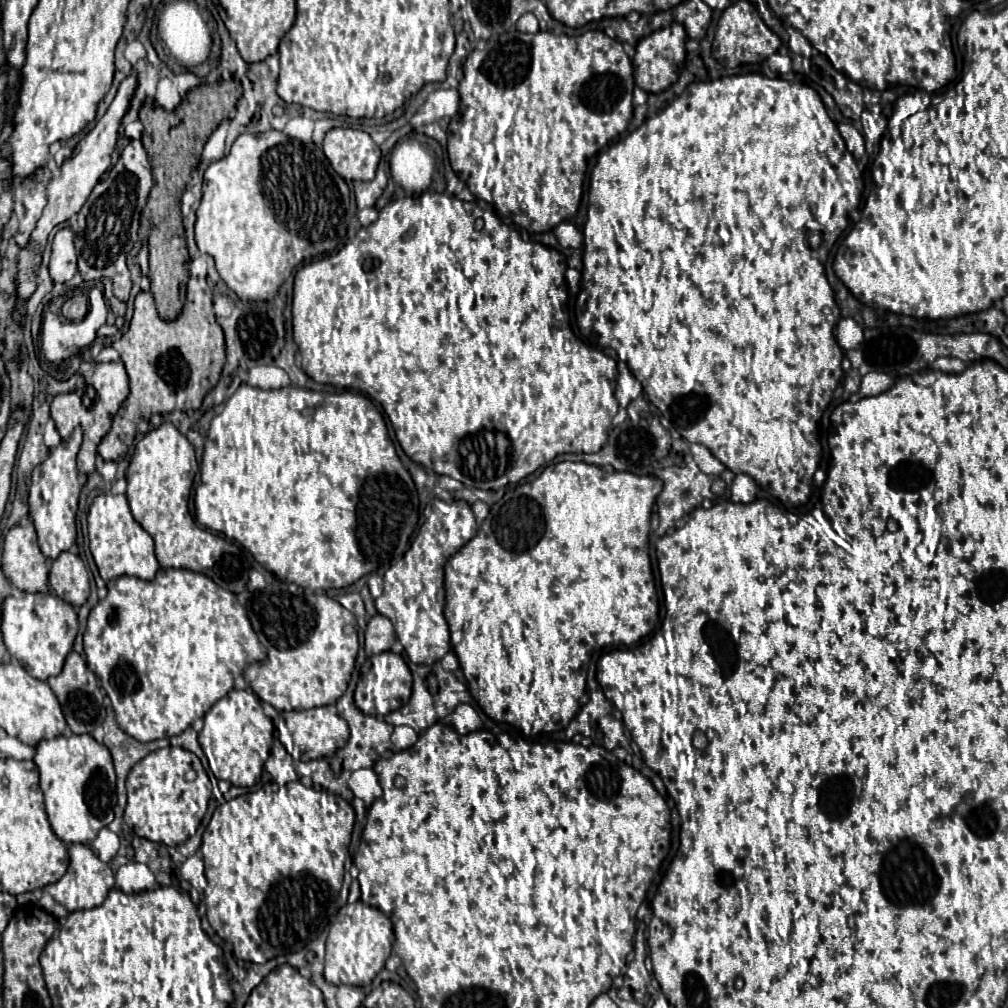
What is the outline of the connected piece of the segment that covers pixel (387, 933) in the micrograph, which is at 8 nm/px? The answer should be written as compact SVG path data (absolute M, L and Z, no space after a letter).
M364 902L346 904L340 908L334 924L330 926L330 934L326 940L326 968L324 978L332 984L352 984L352 986L368 986L374 976L384 968L386 958L392 952L394 930L390 918L378 908L366 906Z

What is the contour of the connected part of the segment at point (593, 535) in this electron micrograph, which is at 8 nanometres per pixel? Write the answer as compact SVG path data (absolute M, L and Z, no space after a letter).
M558 462L548 464L544 472L530 484L510 486L502 500L498 500L488 518L482 522L478 534L462 546L444 568L444 588L446 588L446 606L444 616L450 626L450 640L454 654L458 656L460 670L466 678L468 690L478 706L496 722L506 722L520 728L526 736L536 736L540 732L560 732L566 730L574 720L580 708L580 698L586 692L586 670L590 654L596 648L606 646L632 646L640 638L648 636L658 622L658 596L656 584L650 568L648 556L648 532L650 532L650 514L656 502L656 496L662 492L662 482L656 476L638 476L632 472L604 472L598 466L586 462Z

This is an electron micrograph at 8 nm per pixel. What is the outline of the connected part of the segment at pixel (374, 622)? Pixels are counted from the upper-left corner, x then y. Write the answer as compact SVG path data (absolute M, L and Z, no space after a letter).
M376 614L374 618L370 618L368 628L366 628L366 654L368 656L390 650L394 640L396 640L394 626L386 616Z

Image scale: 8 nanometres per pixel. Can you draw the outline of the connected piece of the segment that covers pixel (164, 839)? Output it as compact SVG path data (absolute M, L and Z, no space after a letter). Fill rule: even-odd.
M160 748L144 756L128 774L126 780L128 806L124 810L126 824L150 842L178 846L196 834L212 796L212 786L206 770L196 754L184 748Z

